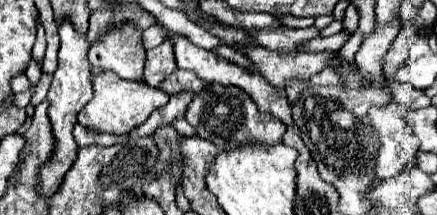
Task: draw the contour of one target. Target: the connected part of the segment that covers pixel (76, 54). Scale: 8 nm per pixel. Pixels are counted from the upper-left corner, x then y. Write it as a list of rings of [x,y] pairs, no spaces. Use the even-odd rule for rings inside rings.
[[[69,23],[61,25],[59,35],[61,35],[59,69],[55,71],[51,89],[47,93],[47,101],[49,101],[47,113],[51,119],[51,131],[55,135],[55,159],[51,159],[51,163],[47,163],[47,167],[39,169],[39,195],[43,195],[45,199],[49,199],[57,191],[57,187],[61,187],[65,173],[69,171],[69,167],[77,159],[79,145],[75,143],[71,131],[77,123],[77,113],[87,105],[87,101],[93,95],[93,91],[91,91],[91,65],[87,61],[87,49],[89,49],[87,39],[83,35],[79,35],[75,31],[75,27],[71,27]]]

